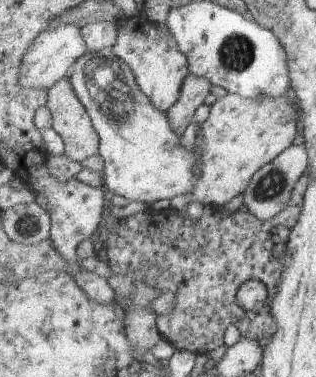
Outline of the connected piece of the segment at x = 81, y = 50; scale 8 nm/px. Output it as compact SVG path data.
M62 24L52 31L42 33L30 47L21 63L21 83L23 87L46 88L54 87L58 81L70 74L70 69L80 57L88 51L83 31L78 24Z

